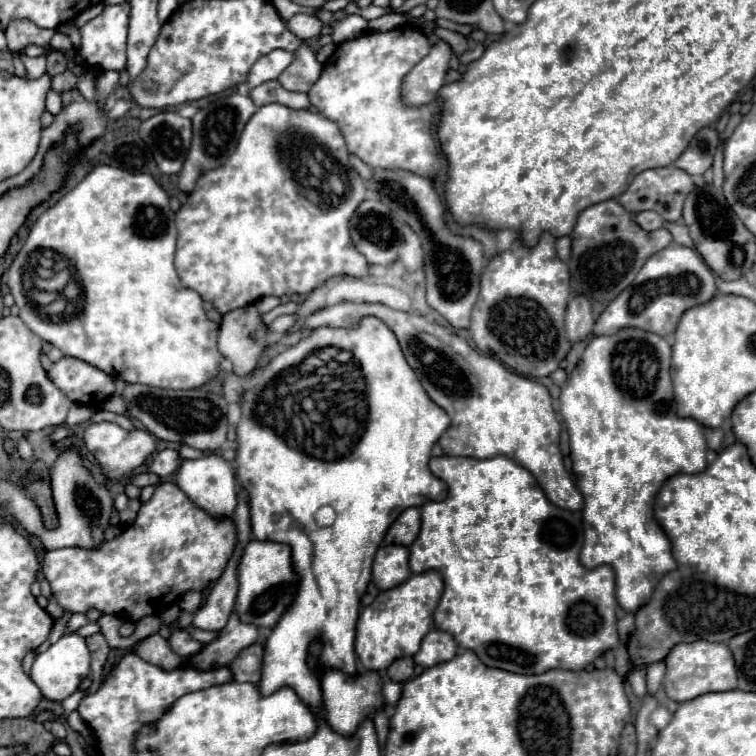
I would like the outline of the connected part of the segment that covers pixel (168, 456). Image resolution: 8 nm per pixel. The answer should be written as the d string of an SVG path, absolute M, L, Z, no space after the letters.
M165 449L165 451L155 453L147 471L155 473L159 477L165 477L165 475L171 475L177 469L177 465L179 465L179 453L173 449Z

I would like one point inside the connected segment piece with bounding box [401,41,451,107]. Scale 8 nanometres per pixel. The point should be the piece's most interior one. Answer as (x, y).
(419, 87)

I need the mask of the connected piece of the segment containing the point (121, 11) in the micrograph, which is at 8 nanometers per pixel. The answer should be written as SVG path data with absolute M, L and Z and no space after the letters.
M129 3L121 5L105 5L103 13L87 21L79 33L81 33L81 57L83 61L97 71L121 71L125 69L127 55L125 55L125 45L127 45L127 25L129 25Z

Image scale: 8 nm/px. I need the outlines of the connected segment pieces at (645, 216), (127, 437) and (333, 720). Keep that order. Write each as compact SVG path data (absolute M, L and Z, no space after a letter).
M641 211L641 213L637 213L635 221L645 231L655 231L655 229L659 229L663 225L663 219L657 213L653 213L653 211Z
M101 421L101 423L91 423L85 429L85 447L95 455L103 473L107 477L119 481L123 475L131 473L135 467L145 463L145 459L155 451L155 441L149 431L143 431L143 429L127 431L127 429L119 427L117 423Z
M323 671L321 675L323 689L323 705L325 719L333 727L333 731L341 735L353 735L363 719L367 719L377 707L385 707L385 699L381 695L381 679L377 673L359 673L355 677L343 675L341 671Z

